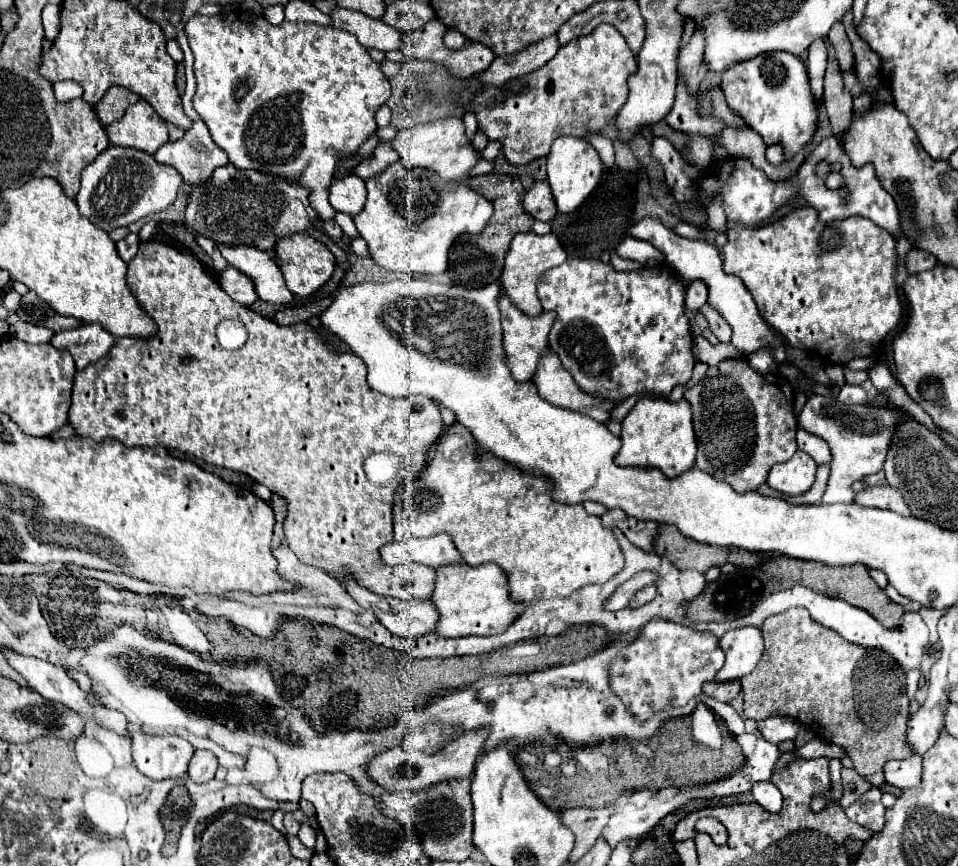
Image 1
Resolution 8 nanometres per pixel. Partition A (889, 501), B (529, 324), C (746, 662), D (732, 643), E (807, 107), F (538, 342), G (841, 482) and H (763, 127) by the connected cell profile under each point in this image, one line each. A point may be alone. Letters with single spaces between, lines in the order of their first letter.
A
B F
C D
E H
G

